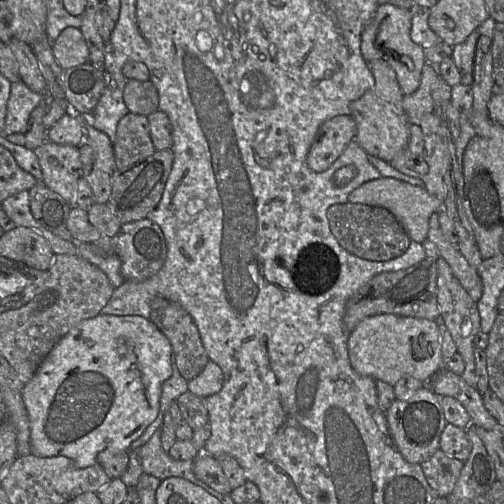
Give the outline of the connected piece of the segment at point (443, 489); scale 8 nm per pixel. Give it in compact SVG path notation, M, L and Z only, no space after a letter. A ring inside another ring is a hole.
M438 449L420 465L431 488L436 491L438 496L446 497L454 490L464 462L449 457Z

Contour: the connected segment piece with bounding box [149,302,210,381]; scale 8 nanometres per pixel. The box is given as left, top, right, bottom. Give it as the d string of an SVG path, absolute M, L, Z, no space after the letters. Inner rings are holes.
M170 302L163 309L152 309L149 319L170 341L182 377L190 381L198 376L210 359L190 314Z

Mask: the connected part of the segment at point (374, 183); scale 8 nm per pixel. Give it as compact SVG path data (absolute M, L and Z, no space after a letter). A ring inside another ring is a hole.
M383 176L366 181L354 189L348 201L385 208L397 219L409 238L421 244L427 240L431 216L443 210L443 201L431 196L424 187Z

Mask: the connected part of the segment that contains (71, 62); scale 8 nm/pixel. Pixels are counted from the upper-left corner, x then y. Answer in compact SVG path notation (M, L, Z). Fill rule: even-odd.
M65 28L52 43L51 48L56 61L63 70L89 62L89 48L81 29Z

